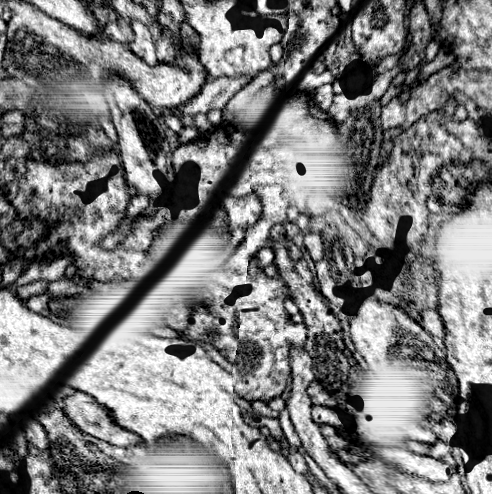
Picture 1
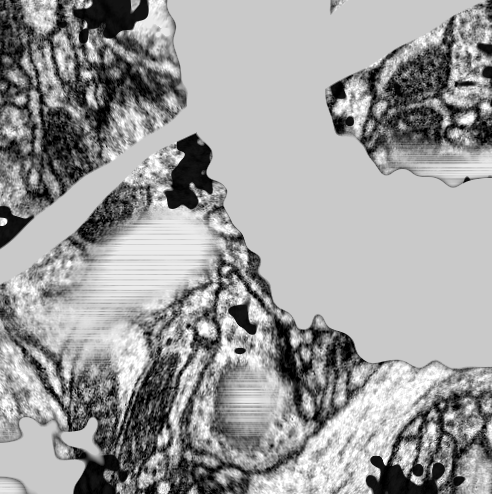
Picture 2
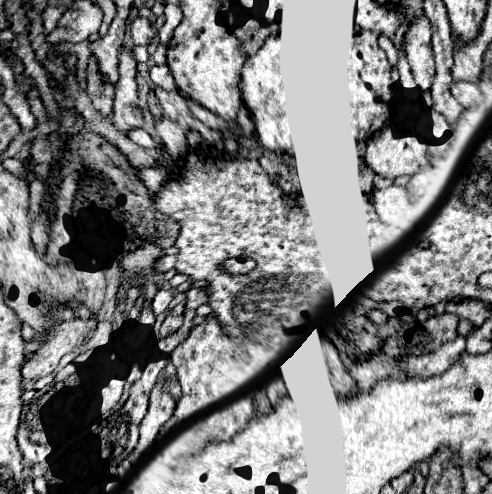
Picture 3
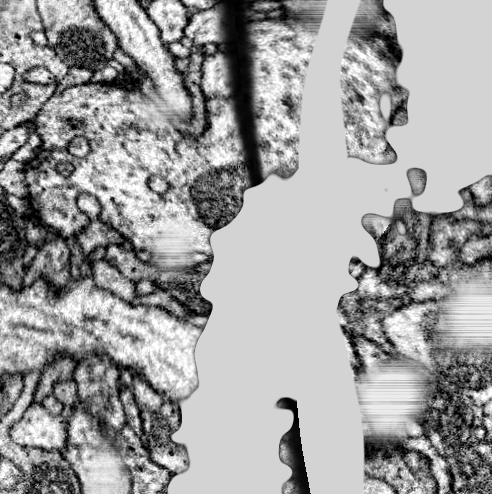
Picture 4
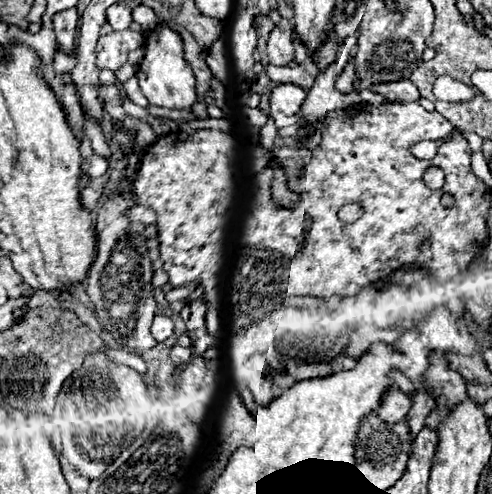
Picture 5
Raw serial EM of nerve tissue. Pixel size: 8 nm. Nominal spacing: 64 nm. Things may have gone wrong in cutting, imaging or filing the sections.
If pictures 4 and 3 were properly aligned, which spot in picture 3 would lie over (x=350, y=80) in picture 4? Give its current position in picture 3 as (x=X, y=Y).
(x=217, y=204)

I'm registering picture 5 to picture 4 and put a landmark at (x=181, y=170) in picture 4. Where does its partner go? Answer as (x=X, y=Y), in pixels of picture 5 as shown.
(x=320, y=199)

